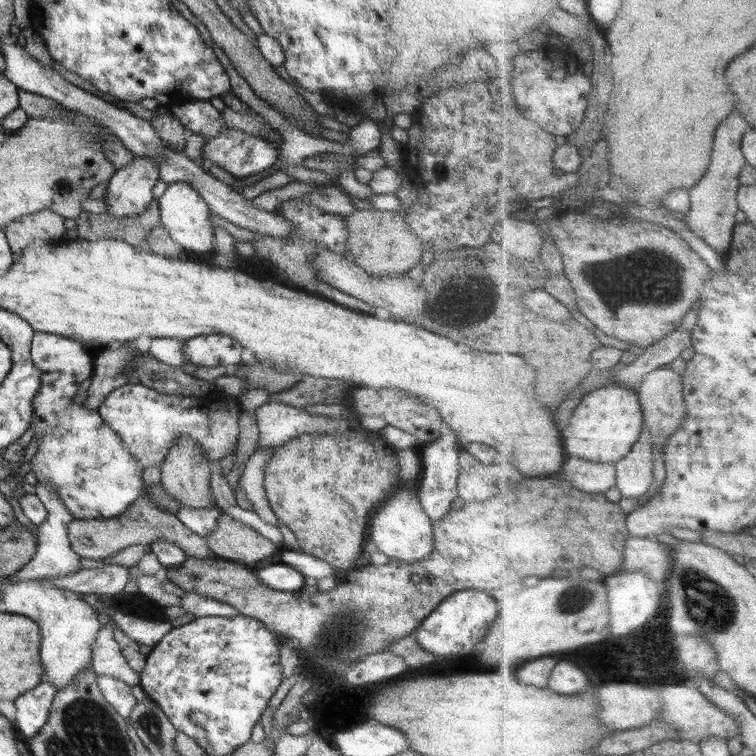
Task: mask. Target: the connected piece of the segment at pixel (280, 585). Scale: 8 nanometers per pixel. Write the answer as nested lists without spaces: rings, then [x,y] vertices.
[[[277,563],[266,566],[265,569],[254,568],[256,579],[271,590],[279,592],[300,592],[303,588],[305,577],[298,570],[288,564]]]

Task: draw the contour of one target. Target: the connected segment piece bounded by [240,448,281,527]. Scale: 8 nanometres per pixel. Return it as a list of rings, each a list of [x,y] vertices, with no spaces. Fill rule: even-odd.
[[[262,448],[262,450],[256,450],[254,454],[250,456],[245,464],[242,477],[240,477],[240,488],[242,492],[246,494],[246,500],[250,500],[252,504],[252,510],[264,518],[264,522],[279,527],[281,522],[278,520],[272,506],[268,502],[268,496],[266,496],[266,490],[263,486],[264,471],[266,471],[266,461],[268,461],[268,455],[270,455],[270,449]]]

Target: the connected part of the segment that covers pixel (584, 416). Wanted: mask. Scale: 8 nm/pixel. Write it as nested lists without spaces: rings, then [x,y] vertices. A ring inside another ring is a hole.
[[[623,384],[599,388],[583,397],[578,412],[574,412],[572,426],[564,432],[564,442],[569,456],[586,457],[599,463],[617,463],[626,458],[642,438],[647,424],[640,393]]]

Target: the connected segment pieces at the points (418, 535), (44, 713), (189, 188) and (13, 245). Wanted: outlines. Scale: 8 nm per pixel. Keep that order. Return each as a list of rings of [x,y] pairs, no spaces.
[[[401,484],[400,488],[396,490],[396,494],[392,494],[378,508],[376,508],[376,513],[370,516],[372,520],[370,520],[370,526],[368,526],[368,536],[376,544],[378,552],[388,556],[389,560],[402,560],[406,564],[420,562],[420,560],[430,556],[430,553],[434,550],[432,520],[424,512],[416,488]]]
[[[43,680],[36,688],[27,690],[16,698],[14,726],[20,736],[31,739],[40,733],[48,721],[56,693],[56,686]]]
[[[184,182],[169,184],[164,194],[157,200],[160,208],[161,226],[175,243],[180,244],[184,250],[196,254],[215,253],[214,229],[210,222],[212,212],[206,204],[206,200],[200,196],[192,184]]]
[[[52,210],[18,217],[4,228],[11,251],[17,256],[34,242],[60,242],[66,238],[65,218]]]

